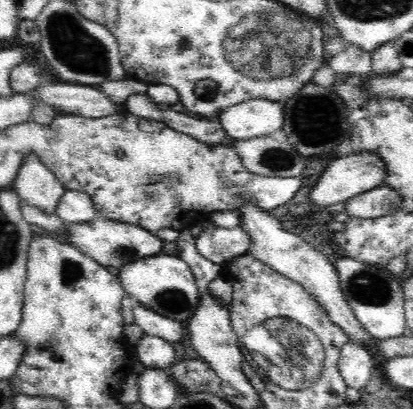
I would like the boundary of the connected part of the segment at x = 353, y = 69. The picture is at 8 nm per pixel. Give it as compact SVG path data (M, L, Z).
M351 44L348 48L339 50L329 64L337 76L363 76L372 72L372 54Z

